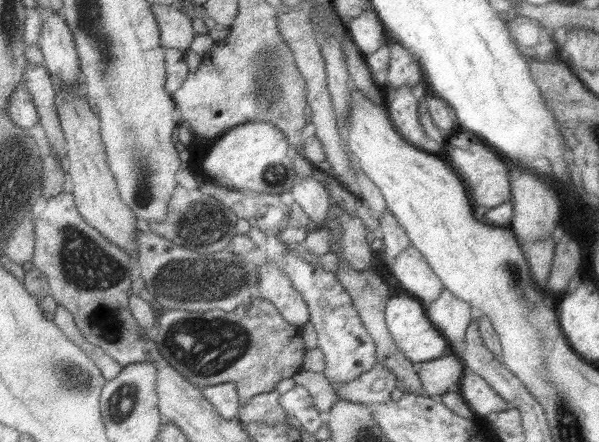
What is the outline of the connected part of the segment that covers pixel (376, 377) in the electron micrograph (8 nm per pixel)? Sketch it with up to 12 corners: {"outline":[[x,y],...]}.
{"outline":[[381,365],[343,385],[341,401],[387,403],[397,375]]}

